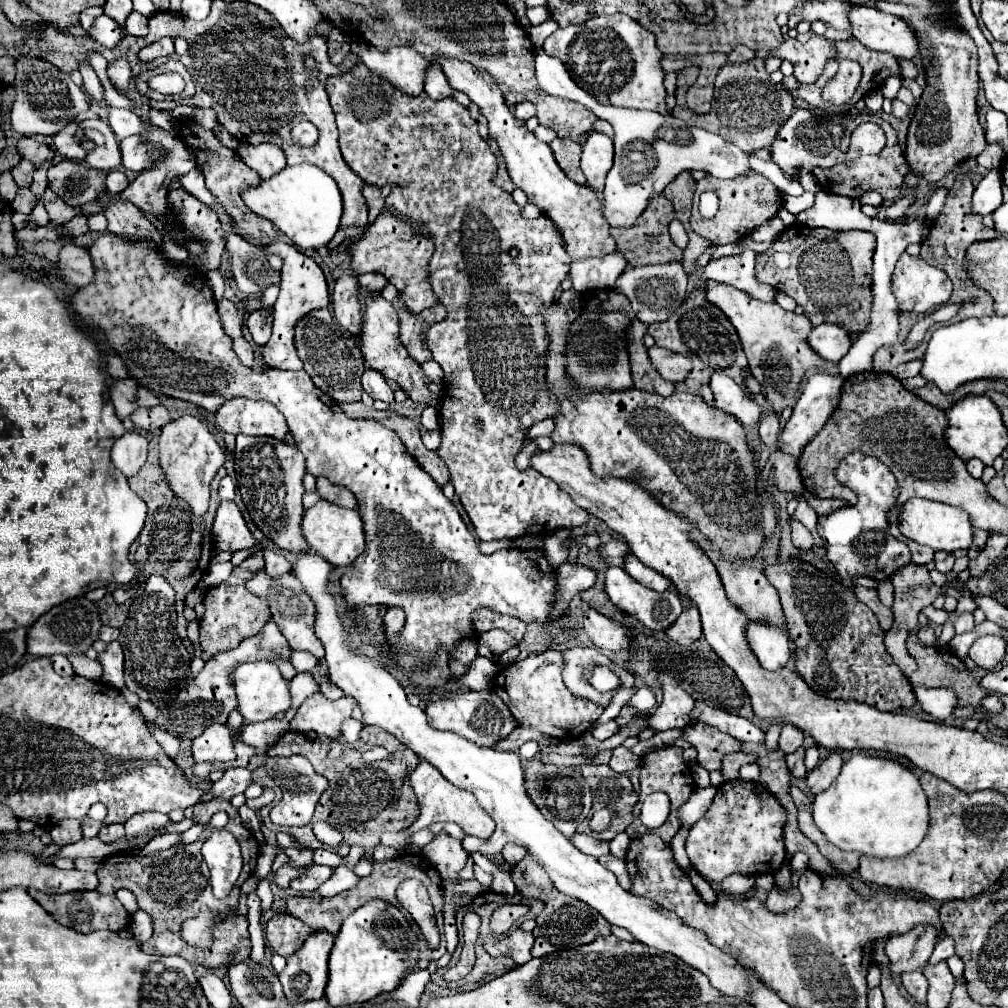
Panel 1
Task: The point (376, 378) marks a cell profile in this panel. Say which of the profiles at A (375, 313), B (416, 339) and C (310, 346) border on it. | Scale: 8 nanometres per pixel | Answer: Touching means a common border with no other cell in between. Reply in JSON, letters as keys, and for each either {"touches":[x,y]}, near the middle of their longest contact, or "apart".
{"A":{"touches":[378,371]},"B":"apart","C":{"touches":[361,377]}}

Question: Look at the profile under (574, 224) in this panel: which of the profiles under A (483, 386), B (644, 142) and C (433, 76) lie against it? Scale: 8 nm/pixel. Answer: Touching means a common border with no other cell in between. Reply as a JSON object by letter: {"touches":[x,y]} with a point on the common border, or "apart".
{"A":{"touches":[560,233]},"B":{"touches":[603,213]},"C":{"touches":[444,75]}}

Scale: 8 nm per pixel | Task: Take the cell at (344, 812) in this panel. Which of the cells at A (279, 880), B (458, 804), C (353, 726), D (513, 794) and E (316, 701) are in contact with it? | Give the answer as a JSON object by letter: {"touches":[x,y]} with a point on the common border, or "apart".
{"A":"apart","B":{"touches":[414,790]},"C":{"touches":[352,745]},"D":{"touches":[411,750]},"E":{"touches":[297,731]}}

